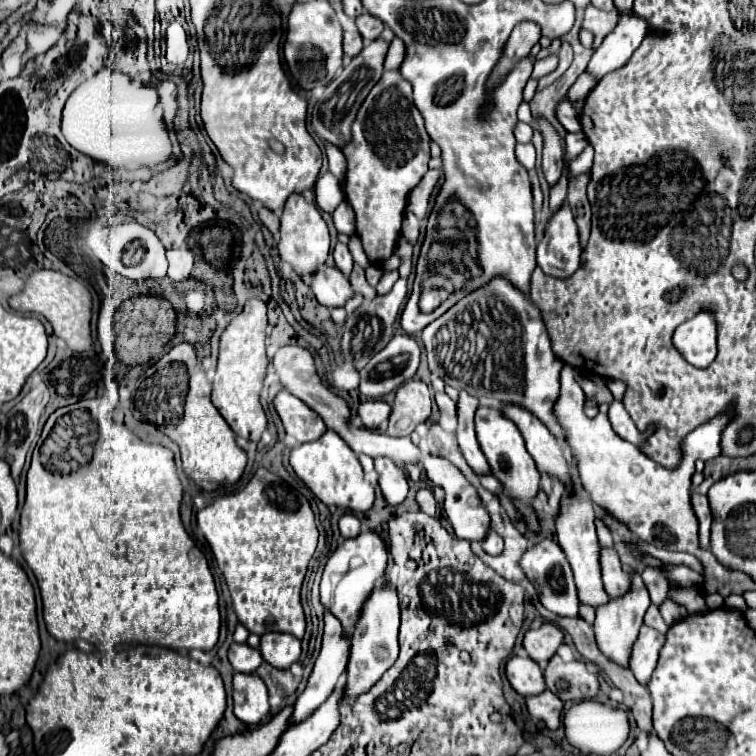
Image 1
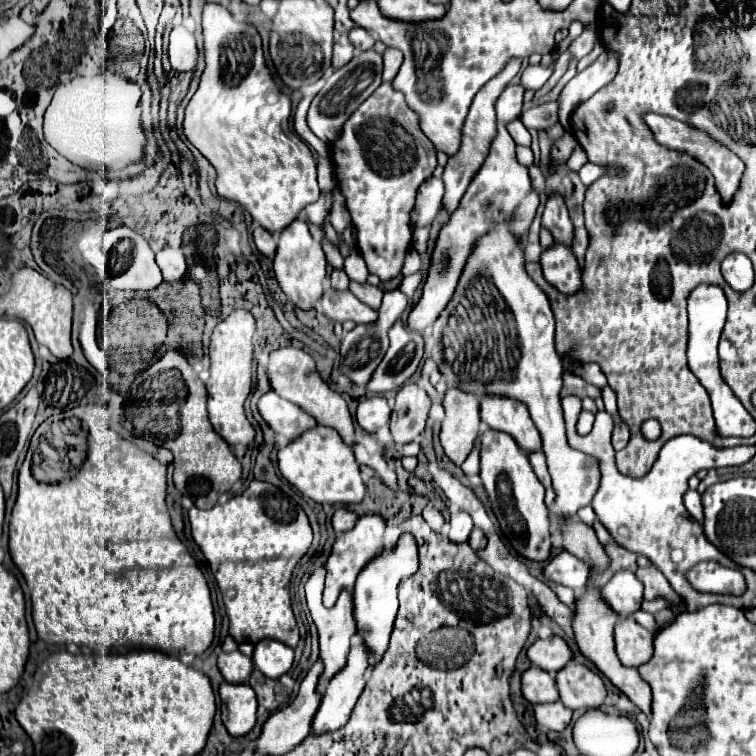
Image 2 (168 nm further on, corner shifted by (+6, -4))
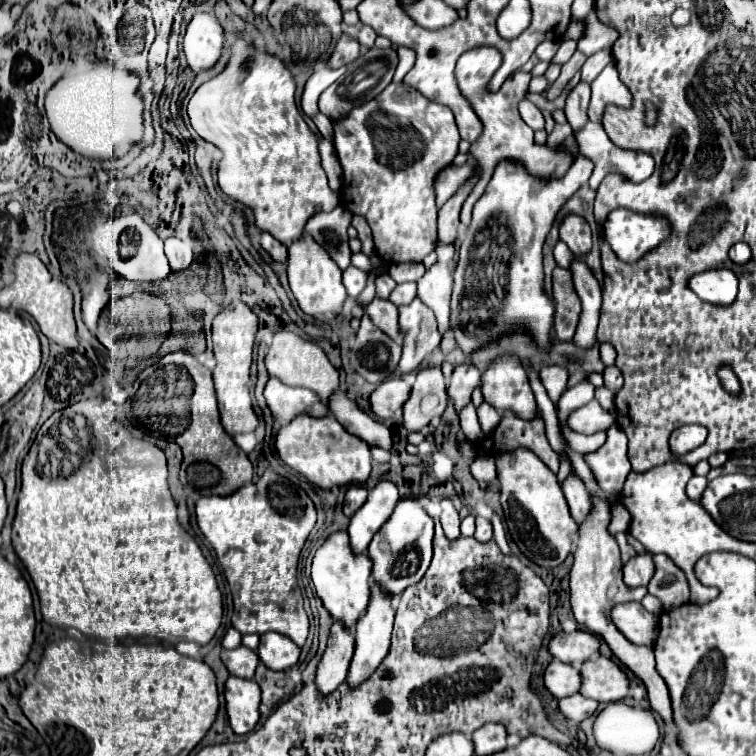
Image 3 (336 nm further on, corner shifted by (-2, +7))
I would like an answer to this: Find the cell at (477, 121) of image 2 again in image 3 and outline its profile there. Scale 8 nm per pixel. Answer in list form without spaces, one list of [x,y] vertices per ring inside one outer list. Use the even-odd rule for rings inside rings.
[[[478,166],[474,168],[476,168],[476,180],[472,180],[472,184],[464,184],[464,188],[460,188],[460,192],[456,192],[456,196],[452,196],[438,212],[438,240],[442,242],[454,242],[458,236],[460,208],[480,178],[480,168]]]

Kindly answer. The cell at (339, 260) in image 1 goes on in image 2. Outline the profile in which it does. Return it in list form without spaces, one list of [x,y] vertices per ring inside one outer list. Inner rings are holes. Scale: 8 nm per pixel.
[[[334,269],[332,275],[330,275],[330,285],[332,285],[332,289],[340,289],[340,291],[344,291],[344,289],[348,289],[350,279],[348,279],[348,275],[346,275],[344,271]]]

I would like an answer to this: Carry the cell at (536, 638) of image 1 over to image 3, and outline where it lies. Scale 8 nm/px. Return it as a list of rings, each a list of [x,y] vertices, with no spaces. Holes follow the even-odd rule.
[[[574,630],[574,632],[558,632],[548,642],[548,652],[566,664],[572,664],[574,668],[580,668],[584,660],[598,654],[598,638],[592,632],[586,630]]]

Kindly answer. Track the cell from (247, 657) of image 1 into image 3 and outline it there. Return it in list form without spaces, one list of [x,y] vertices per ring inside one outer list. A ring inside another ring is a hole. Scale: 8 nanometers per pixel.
[[[240,646],[240,648],[234,648],[234,650],[222,650],[222,662],[226,664],[226,668],[232,676],[252,678],[260,658],[254,650]]]

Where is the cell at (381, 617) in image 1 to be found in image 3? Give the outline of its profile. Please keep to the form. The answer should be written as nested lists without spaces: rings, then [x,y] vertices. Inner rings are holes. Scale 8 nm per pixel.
[[[408,494],[404,500],[398,502],[390,520],[380,528],[380,532],[372,538],[368,546],[368,556],[372,560],[372,580],[384,588],[390,596],[402,594],[406,586],[418,582],[432,558],[432,536],[434,536],[434,522],[416,502],[418,494]]]

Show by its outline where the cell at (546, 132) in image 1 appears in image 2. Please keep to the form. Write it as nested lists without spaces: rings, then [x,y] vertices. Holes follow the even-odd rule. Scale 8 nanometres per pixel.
[[[554,195],[546,201],[546,209],[544,209],[544,215],[542,215],[542,227],[546,227],[554,241],[560,243],[560,245],[572,245],[572,239],[574,239],[574,225],[568,217],[568,209],[562,201],[560,195]]]

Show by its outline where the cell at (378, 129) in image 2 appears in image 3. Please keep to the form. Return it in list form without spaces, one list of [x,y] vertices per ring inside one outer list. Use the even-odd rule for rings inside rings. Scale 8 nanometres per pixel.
[[[390,82],[376,98],[354,108],[344,120],[334,124],[334,150],[342,166],[342,204],[352,214],[360,214],[372,228],[376,254],[386,262],[422,262],[434,250],[436,214],[432,182],[458,152],[460,134],[454,116],[442,104],[424,98],[406,84]]]

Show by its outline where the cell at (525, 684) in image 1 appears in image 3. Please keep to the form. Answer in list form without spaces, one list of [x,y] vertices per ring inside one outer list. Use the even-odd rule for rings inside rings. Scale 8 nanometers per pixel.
[[[552,660],[544,670],[544,686],[556,698],[572,696],[580,690],[580,672],[570,664]]]

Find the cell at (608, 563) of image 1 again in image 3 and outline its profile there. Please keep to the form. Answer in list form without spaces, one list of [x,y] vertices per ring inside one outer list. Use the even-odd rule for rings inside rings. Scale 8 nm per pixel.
[[[568,476],[562,482],[562,492],[570,506],[572,518],[576,520],[576,524],[582,524],[588,518],[588,514],[592,512],[592,498],[590,498],[584,482],[578,476]]]

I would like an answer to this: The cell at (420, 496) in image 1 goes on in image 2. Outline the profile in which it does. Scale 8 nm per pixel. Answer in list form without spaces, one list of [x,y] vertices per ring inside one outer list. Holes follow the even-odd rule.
[[[428,503],[426,505],[426,509],[424,509],[424,519],[426,519],[426,523],[436,531],[436,533],[440,533],[442,531],[442,525],[444,525],[444,517],[442,517],[442,513],[432,505],[432,503]]]

